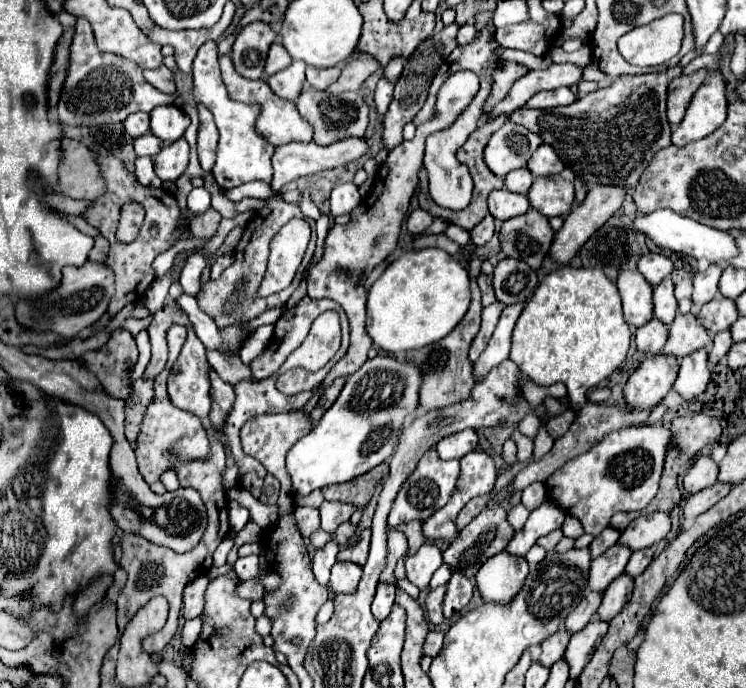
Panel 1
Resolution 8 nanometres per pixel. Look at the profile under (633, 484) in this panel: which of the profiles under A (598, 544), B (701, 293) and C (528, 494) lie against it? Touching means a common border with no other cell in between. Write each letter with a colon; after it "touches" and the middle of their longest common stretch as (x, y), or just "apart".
A: touches (601, 531)
B: apart
C: touches (546, 490)

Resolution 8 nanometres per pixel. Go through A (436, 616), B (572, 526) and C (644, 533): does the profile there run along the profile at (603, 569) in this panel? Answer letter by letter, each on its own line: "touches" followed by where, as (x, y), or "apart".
A: apart
B: apart
C: touches (625, 546)

